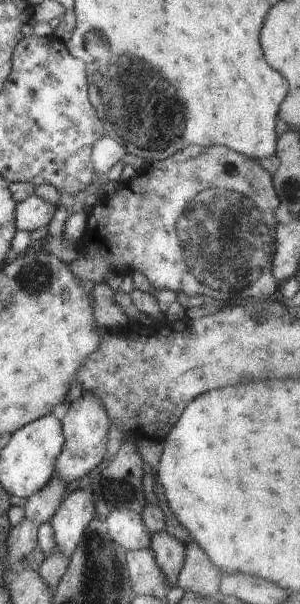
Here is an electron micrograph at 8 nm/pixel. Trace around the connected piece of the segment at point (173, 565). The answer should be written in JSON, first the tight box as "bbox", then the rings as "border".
{"bbox":[150,531,185,588],"border":[[[164,531],[151,535],[150,548],[169,588],[176,587],[185,562],[185,545]]]}

